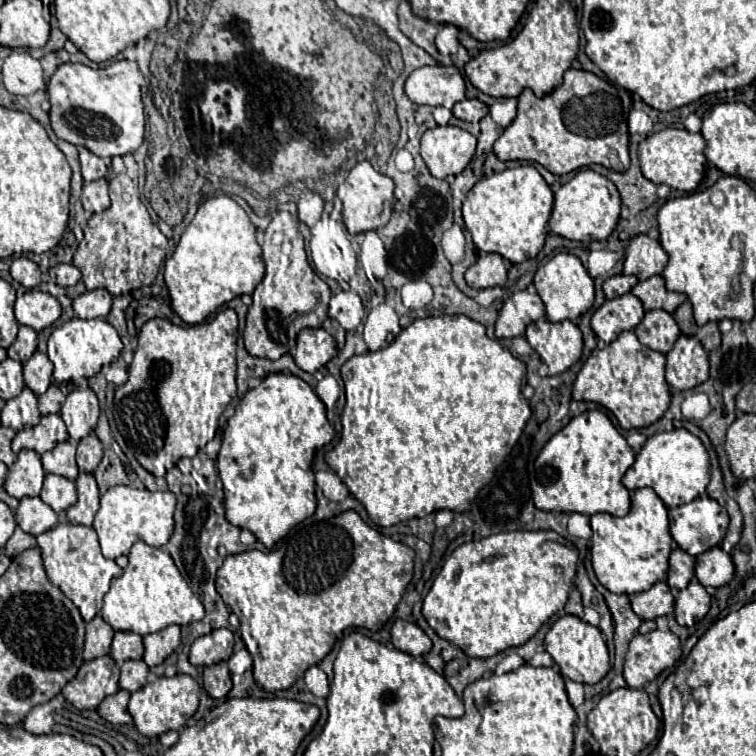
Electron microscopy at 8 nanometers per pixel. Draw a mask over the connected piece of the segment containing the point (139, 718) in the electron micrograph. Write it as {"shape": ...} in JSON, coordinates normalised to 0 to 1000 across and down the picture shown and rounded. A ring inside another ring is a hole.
{"shape":[[[230,893],[230,896],[209,896],[190,906],[188,911],[177,914],[169,930],[169,940],[177,951],[180,964],[190,975],[209,975],[220,967],[235,967],[241,964],[249,951],[259,943],[262,938],[262,922],[265,922],[265,909],[251,893]]]}

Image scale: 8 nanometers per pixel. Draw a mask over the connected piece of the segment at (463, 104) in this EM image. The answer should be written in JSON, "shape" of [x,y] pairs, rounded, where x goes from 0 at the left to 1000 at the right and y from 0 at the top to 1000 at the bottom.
{"shape":[[[614,131],[608,136],[601,139],[598,144],[603,149],[603,155],[608,155],[611,160],[622,160],[622,163],[632,163],[643,149],[646,149],[646,142],[632,134],[632,131]]]}

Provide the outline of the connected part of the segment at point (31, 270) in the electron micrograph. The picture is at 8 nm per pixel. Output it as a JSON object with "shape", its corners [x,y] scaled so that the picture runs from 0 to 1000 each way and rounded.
{"shape":[[[26,340],[26,343],[19,343],[16,351],[13,351],[13,364],[19,372],[24,372],[26,377],[37,380],[37,382],[45,382],[56,374],[56,361],[50,356],[50,351],[34,340]]]}

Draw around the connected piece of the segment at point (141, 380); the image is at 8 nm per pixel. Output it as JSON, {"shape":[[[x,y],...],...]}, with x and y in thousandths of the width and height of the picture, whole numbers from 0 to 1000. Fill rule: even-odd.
{"shape":[[[296,409],[280,425],[272,425],[272,427],[265,427],[265,430],[243,430],[243,433],[238,433],[238,430],[228,430],[220,422],[201,422],[196,427],[190,427],[190,433],[185,435],[183,462],[177,464],[177,478],[169,485],[169,496],[172,499],[169,499],[169,504],[164,509],[153,512],[153,522],[151,522],[151,554],[153,554],[156,570],[161,573],[164,583],[175,594],[180,610],[193,623],[198,623],[204,631],[217,631],[217,626],[222,620],[228,620],[235,607],[241,607],[241,604],[257,604],[265,594],[284,578],[291,549],[302,538],[302,533],[307,530],[307,525],[312,522],[312,443],[315,443],[315,419],[312,419],[312,414],[307,409]]]}

